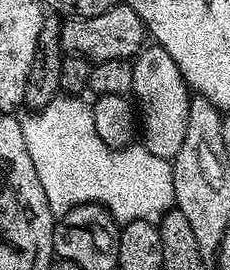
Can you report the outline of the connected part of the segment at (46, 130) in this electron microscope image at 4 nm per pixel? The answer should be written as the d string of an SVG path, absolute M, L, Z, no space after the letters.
M62 93L57 99L48 101L48 105L31 110L30 116L21 120L24 145L28 145L28 157L32 157L32 165L36 165L36 177L40 177L40 186L44 189L44 197L48 197L51 211L61 217L73 207L97 203L106 208L115 221L161 219L174 207L174 169L171 160L153 156L142 145L121 149L104 145L104 141L100 141L100 133L96 133L96 121L92 121L94 108L84 100Z

